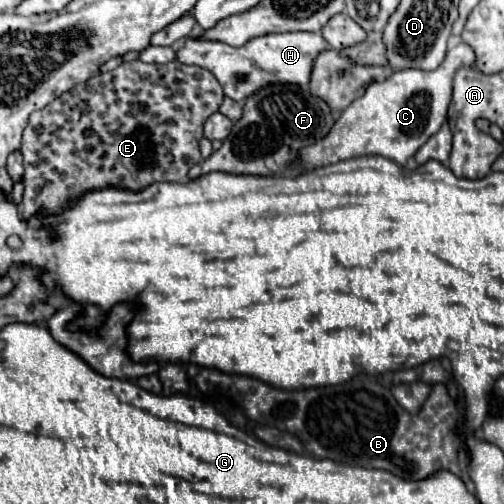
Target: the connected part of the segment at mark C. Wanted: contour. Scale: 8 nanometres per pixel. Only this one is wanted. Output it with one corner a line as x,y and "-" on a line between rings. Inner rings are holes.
466,43
452,47
446,61
434,71
404,69
380,83
370,83
366,93
350,103
324,139
300,151
298,165
314,169
362,155
380,155
404,165
446,121
446,109
452,97
452,77
460,67
474,67
474,51

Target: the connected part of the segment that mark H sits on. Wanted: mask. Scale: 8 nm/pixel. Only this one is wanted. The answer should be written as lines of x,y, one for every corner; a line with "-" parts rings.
278,33
278,35
262,35
250,39
242,47
230,47
220,41
204,41
188,35
184,47
178,49
178,61
186,65
198,65
220,81
224,95
244,103
244,99
268,83
296,83
304,85
310,81
312,65
318,53
326,51
328,43
320,33

